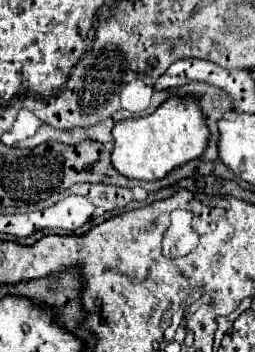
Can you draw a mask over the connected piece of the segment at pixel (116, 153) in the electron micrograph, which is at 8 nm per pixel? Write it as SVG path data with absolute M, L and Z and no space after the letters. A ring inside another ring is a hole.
M170 96L162 106L154 110L154 114L142 118L126 118L114 124L112 164L120 174L136 180L160 180L170 170L204 154L210 140L210 128L200 108L200 100L196 102L188 98L190 96Z

